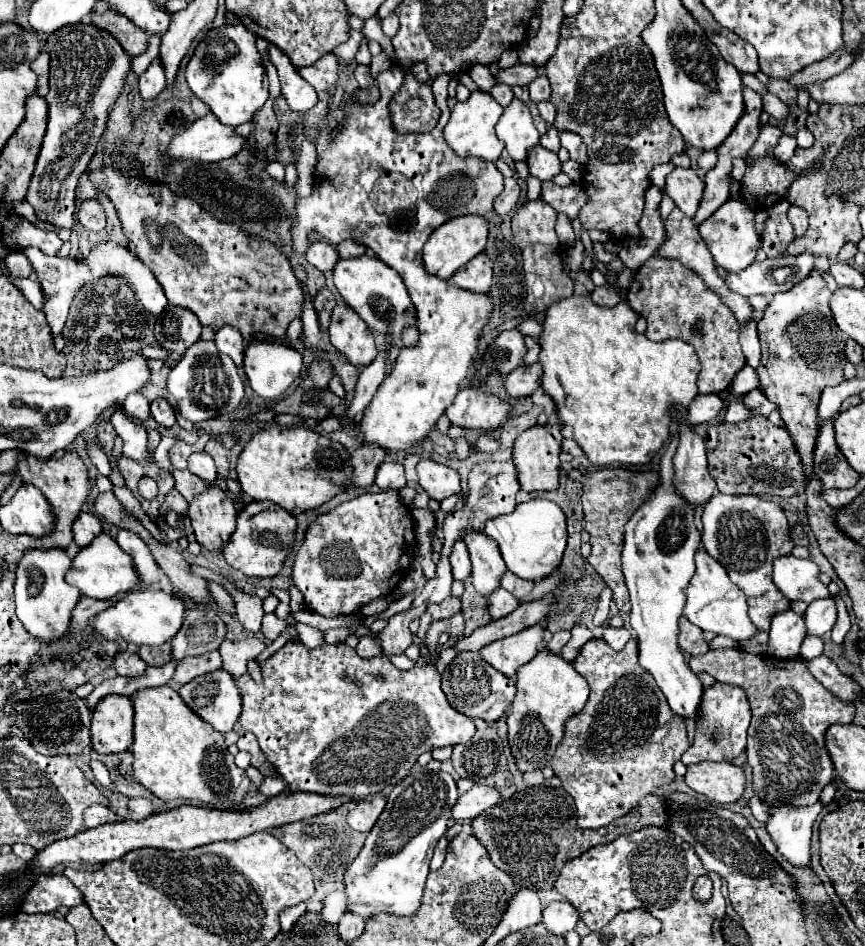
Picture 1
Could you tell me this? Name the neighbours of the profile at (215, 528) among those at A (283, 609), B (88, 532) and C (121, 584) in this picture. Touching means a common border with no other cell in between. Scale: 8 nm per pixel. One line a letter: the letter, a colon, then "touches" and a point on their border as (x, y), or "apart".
A: apart
B: apart
C: apart

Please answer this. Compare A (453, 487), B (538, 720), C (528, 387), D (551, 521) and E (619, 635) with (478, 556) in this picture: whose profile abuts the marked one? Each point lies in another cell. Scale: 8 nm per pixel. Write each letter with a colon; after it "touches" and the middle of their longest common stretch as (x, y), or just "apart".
A: apart
B: apart
C: apart
D: touches (497, 548)
E: apart

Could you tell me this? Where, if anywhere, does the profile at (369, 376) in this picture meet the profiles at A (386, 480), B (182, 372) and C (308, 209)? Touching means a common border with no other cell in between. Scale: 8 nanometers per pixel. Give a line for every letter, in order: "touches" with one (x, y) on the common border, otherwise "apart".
A: apart
B: apart
C: touches (370, 400)

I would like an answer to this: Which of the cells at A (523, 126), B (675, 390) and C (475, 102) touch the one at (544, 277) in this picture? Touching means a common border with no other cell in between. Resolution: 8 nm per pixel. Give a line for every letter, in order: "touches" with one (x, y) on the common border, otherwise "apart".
A: apart
B: touches (559, 300)
C: apart

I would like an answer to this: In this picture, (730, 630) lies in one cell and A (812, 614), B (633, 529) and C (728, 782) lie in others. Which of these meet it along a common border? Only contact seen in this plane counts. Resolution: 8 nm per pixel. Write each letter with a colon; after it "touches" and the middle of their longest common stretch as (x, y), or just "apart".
A: apart
B: touches (689, 583)
C: apart

